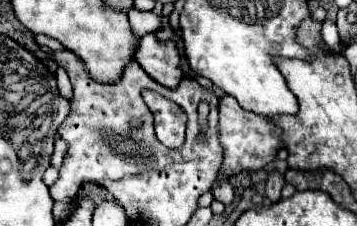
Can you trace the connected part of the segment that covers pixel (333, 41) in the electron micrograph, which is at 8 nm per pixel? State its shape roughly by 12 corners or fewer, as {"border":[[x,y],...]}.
{"border":[[322,21],[322,39],[332,51],[340,45],[332,21]]}

